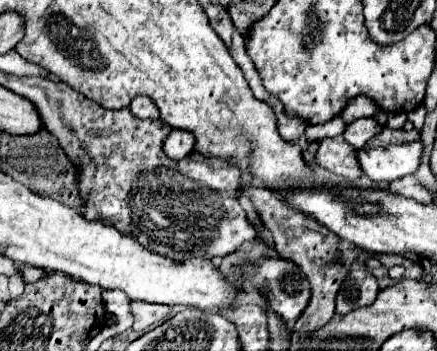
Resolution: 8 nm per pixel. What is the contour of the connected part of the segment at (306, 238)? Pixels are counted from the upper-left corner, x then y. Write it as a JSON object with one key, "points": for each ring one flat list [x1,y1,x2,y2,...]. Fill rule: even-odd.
{"points":[[237,188,237,200,245,196,251,200,253,208,257,208,257,214,263,222,263,226,273,234,273,244,279,252,281,258,293,260,303,274,307,276,311,284,311,300,305,308,305,312,297,318,297,324,293,330,297,332,311,332,321,328,325,322,329,322,335,314,335,296,339,292,339,286,347,274,345,266,337,264,337,254,339,254,339,238,337,234,329,232,323,224,317,224,311,216,305,216,303,212,295,212,287,202,277,198,269,188]]}

